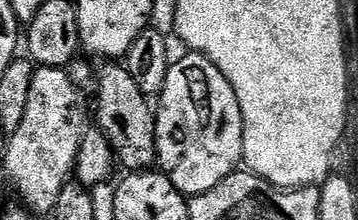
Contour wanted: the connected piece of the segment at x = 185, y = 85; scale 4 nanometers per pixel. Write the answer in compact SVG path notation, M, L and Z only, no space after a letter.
M186 53L183 59L175 58L171 62L169 69L166 70L166 80L160 89L162 100L156 103L156 141L158 142L157 162L160 164L162 174L169 177L172 185L176 185L176 189L181 191L187 197L203 195L208 193L216 185L220 185L220 181L224 181L229 175L239 170L242 163L242 114L240 113L240 101L236 101L236 93L232 89L232 85L224 77L224 73L220 73L220 69L216 69L216 65L212 65L212 61L205 59L203 55Z

